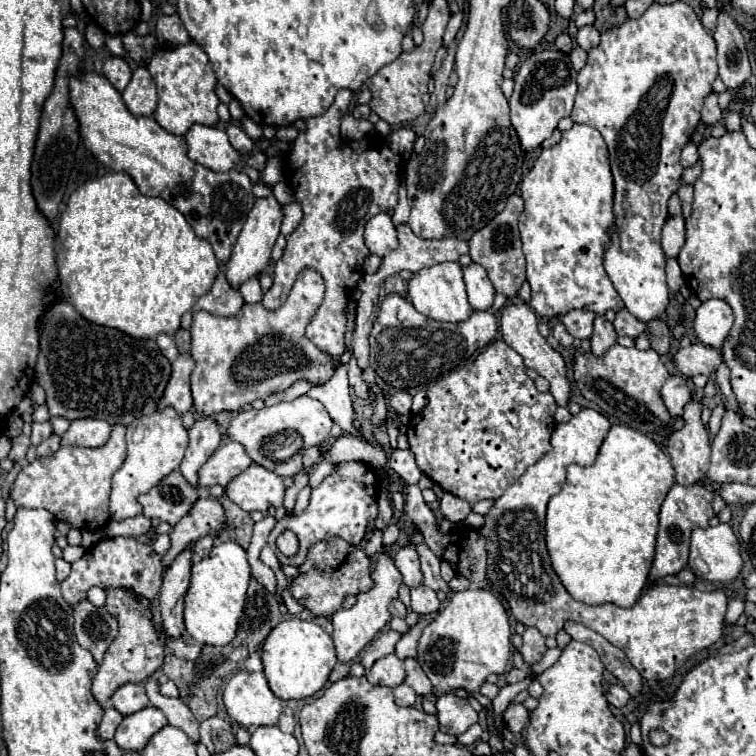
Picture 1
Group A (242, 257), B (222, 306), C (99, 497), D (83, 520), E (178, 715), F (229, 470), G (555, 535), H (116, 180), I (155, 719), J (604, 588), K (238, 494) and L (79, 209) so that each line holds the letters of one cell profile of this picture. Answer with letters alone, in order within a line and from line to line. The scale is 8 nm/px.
A
B
C D
E
F
G J
H L
I
K

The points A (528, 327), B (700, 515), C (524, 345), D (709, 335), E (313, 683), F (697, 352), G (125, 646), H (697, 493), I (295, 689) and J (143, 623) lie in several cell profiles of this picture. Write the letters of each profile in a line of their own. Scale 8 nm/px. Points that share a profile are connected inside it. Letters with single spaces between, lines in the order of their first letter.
A C
B H
D
E I
F
G J

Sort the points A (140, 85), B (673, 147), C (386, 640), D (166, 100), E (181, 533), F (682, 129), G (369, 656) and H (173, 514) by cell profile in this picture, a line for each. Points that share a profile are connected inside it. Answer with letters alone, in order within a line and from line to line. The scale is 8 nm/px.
A
B F
C G
D
E
H

